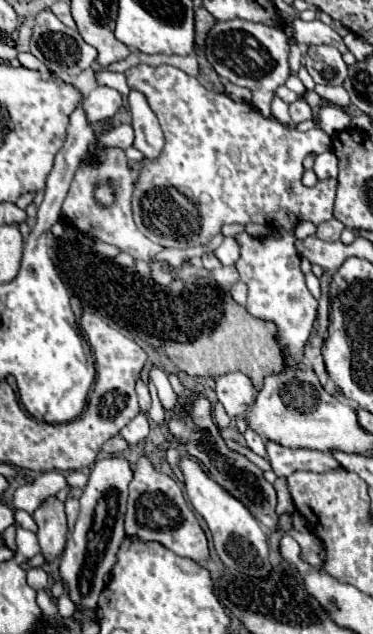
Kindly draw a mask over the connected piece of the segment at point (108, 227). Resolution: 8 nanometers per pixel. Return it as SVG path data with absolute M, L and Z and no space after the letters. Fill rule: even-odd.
M93 145L93 149L85 155L85 159L81 161L81 167L77 169L77 173L73 177L73 183L71 183L69 193L67 193L63 207L61 207L61 217L65 221L73 223L81 233L89 235L91 239L109 243L109 245L129 253L133 259L143 259L143 261L149 263L157 253L163 251L163 247L159 243L149 241L145 235L141 235L141 231L137 231L137 225L133 223L131 195L135 191L135 183L137 183L139 173L141 173L141 161L137 161L131 169L123 149ZM101 177L113 179L117 183L117 201L111 209L101 209L93 199L93 187Z

